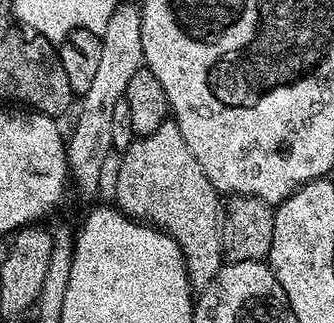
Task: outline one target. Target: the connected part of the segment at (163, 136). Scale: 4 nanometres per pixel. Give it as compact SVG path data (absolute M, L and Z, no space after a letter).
M167 118L155 130L146 136L137 136L124 145L119 166L119 182L115 182L115 204L125 215L142 224L152 224L154 228L168 234L183 250L187 266L189 284L194 290L206 288L219 274L223 263L221 250L221 222L223 208L219 203L217 187L203 174L203 166L195 162L195 154L187 147L183 134L179 134L177 121Z

